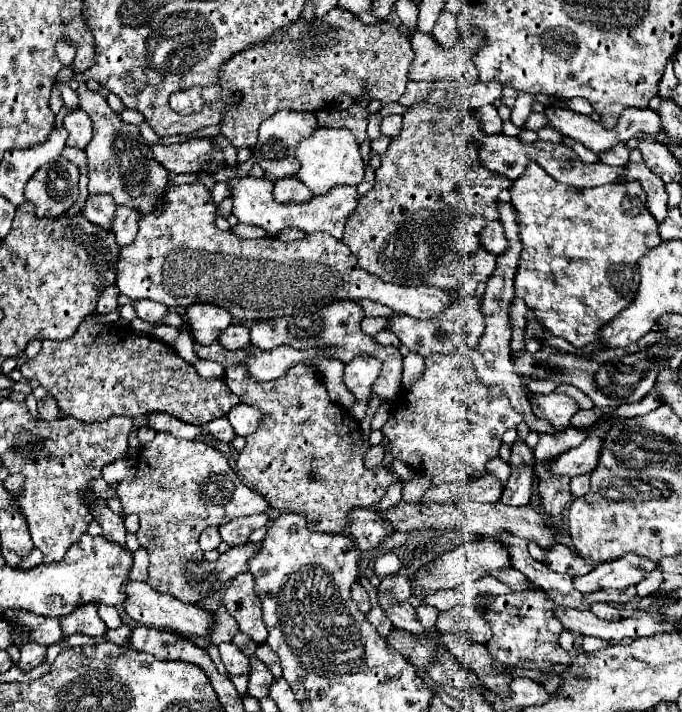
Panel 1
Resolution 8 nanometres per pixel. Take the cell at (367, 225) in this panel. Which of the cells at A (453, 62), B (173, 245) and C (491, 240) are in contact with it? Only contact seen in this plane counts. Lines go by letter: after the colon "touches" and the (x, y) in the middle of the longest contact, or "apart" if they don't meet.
A: touches (443, 80)
B: touches (385, 280)
C: touches (479, 237)

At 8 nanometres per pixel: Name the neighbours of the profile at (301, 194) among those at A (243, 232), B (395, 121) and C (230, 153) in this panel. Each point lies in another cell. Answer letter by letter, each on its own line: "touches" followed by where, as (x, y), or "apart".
A: apart
B: apart
C: apart

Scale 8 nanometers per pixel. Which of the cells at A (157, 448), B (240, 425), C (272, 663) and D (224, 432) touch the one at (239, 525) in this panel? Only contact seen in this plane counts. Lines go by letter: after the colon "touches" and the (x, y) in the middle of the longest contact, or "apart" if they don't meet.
A: touches (241, 516)
B: apart
C: apart
D: apart

